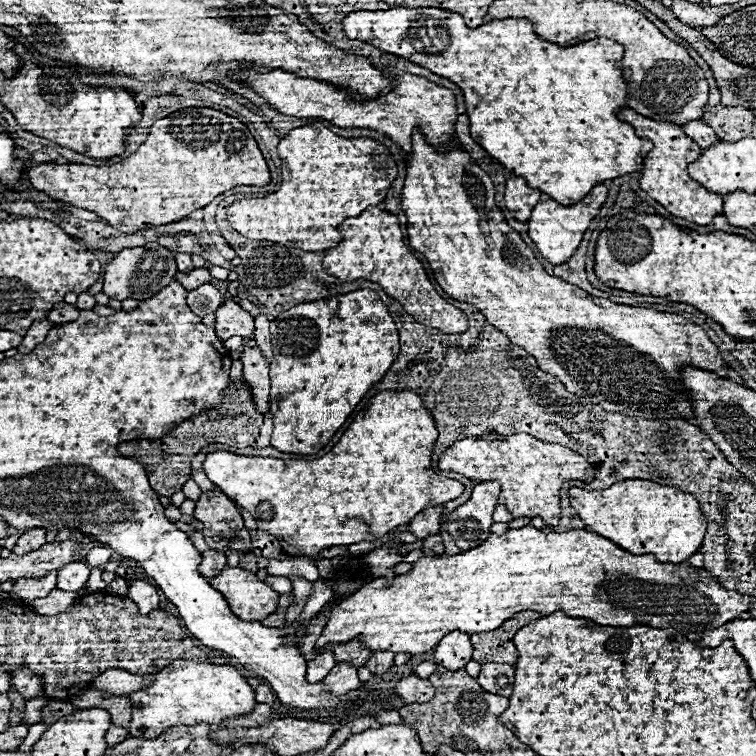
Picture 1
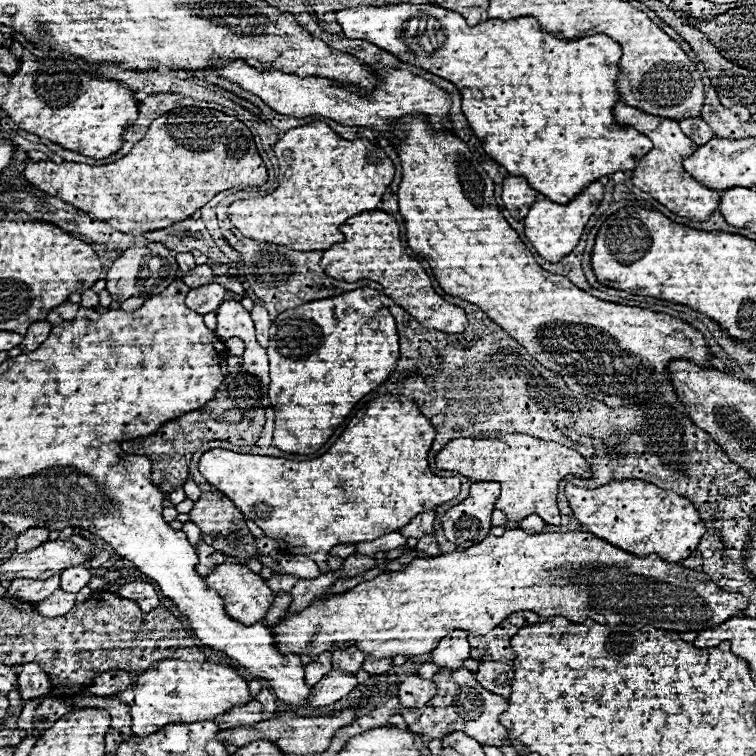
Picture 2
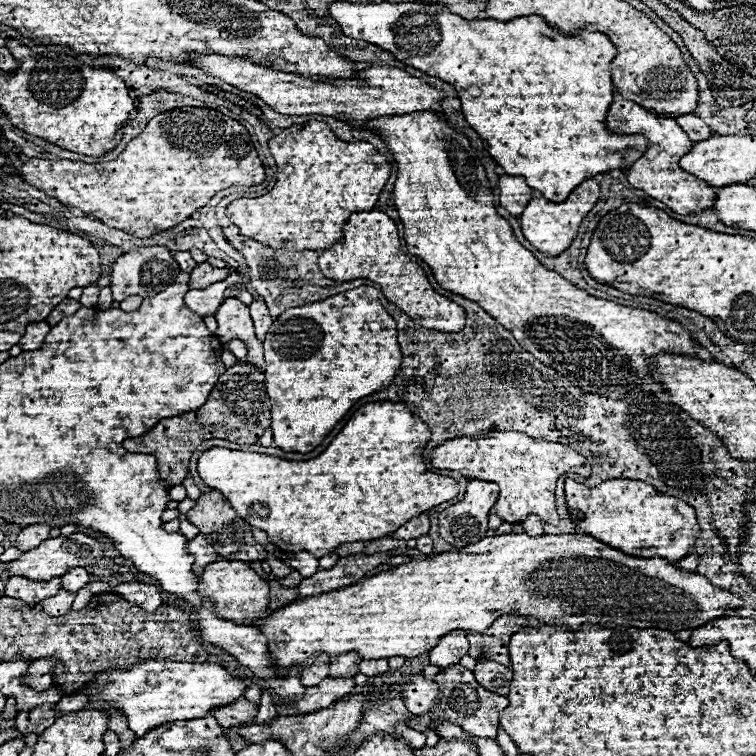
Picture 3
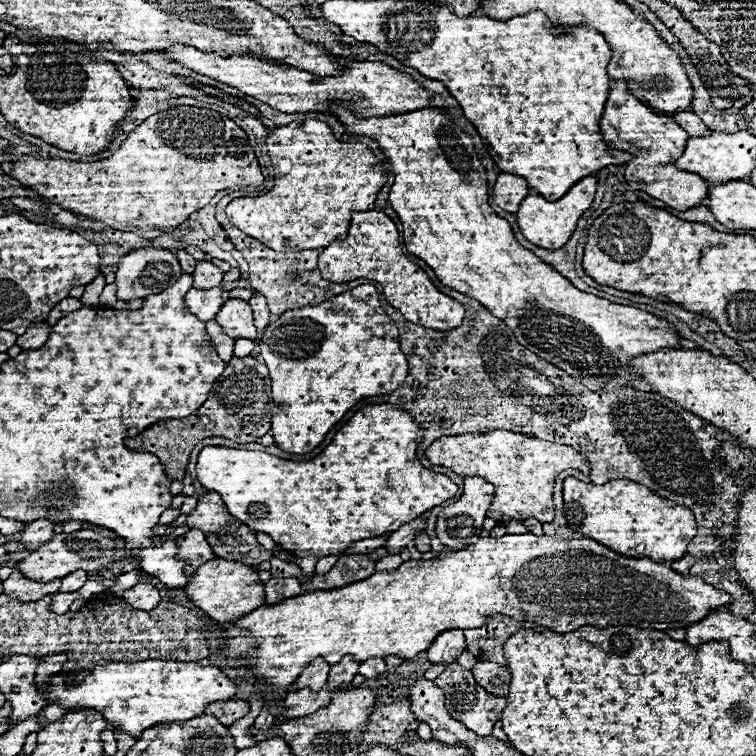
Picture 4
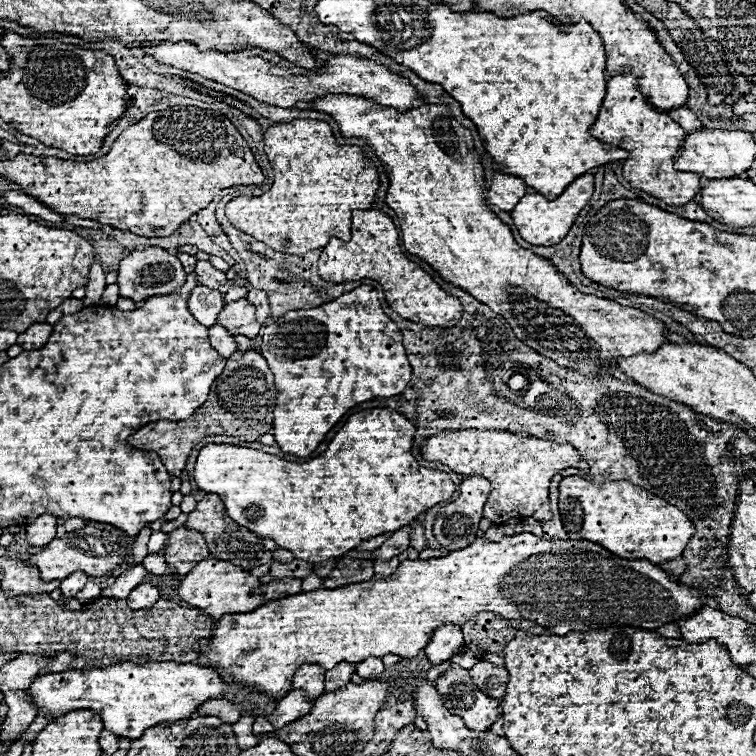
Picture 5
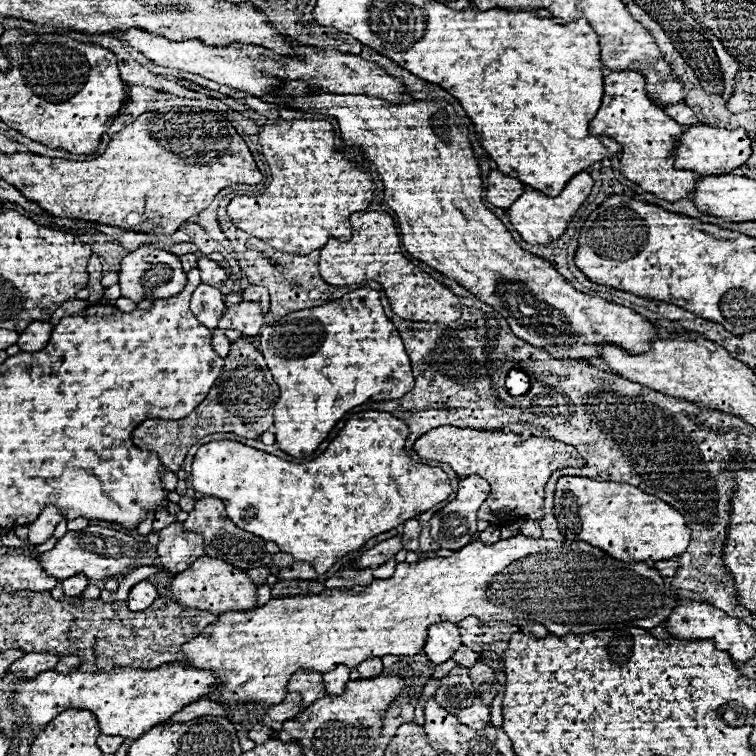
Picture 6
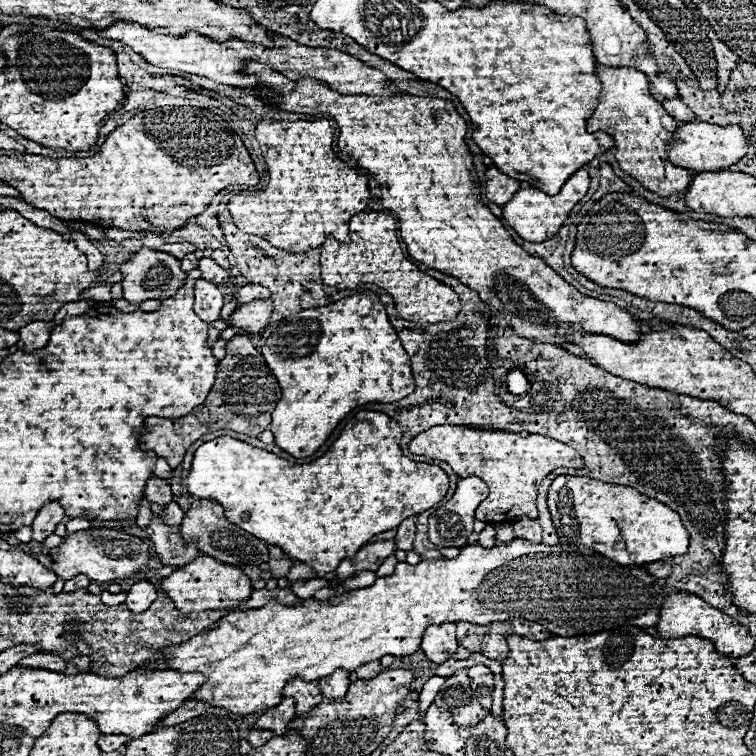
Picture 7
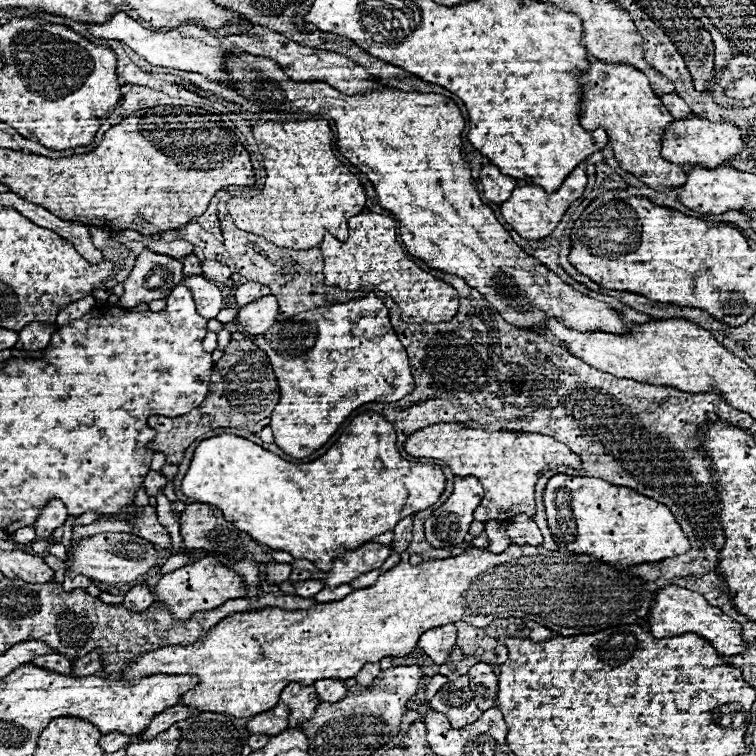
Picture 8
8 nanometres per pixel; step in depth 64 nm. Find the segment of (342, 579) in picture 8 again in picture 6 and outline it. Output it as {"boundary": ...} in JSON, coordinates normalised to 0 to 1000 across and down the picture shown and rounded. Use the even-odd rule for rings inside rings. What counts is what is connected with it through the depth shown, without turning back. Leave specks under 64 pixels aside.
{"boundary":[[[526,706],[526,709],[516,712],[516,714],[508,714],[503,720],[497,720],[489,728],[481,728],[479,735],[468,741],[468,746],[474,746],[474,751],[497,751],[497,749],[513,743],[529,728],[534,728],[534,720],[532,720],[532,709]]]}

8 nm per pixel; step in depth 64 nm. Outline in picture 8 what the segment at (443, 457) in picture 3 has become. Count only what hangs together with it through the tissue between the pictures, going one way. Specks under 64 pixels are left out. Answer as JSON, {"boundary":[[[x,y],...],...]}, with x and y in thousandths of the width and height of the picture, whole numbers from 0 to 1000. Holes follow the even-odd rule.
{"boundary":[[[571,561],[548,571],[537,585],[534,595],[556,606],[579,606],[595,616],[595,622],[614,632],[630,630],[640,643],[640,661],[627,675],[627,688],[672,688],[675,683],[696,680],[706,683],[706,643],[717,627],[735,616],[754,616],[767,622],[770,608],[749,587],[698,571],[656,569],[646,571],[638,566],[616,566],[611,561]]]}

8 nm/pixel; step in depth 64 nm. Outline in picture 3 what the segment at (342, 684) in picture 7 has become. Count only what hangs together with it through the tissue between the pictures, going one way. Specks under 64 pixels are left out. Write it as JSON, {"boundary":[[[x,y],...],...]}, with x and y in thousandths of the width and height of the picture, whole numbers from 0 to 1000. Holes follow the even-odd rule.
{"boundary":[[[458,862],[437,876],[437,894],[452,894],[466,897],[474,892],[474,878],[479,876],[474,862]]]}

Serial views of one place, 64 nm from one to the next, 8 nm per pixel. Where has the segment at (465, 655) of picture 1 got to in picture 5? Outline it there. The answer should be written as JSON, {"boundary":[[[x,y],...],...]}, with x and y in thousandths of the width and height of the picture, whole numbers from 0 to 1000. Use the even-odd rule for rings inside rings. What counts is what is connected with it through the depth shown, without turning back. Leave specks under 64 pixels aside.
{"boundary":[[[585,828],[569,847],[569,876],[582,878],[606,865],[614,854],[614,841],[606,828]]]}

